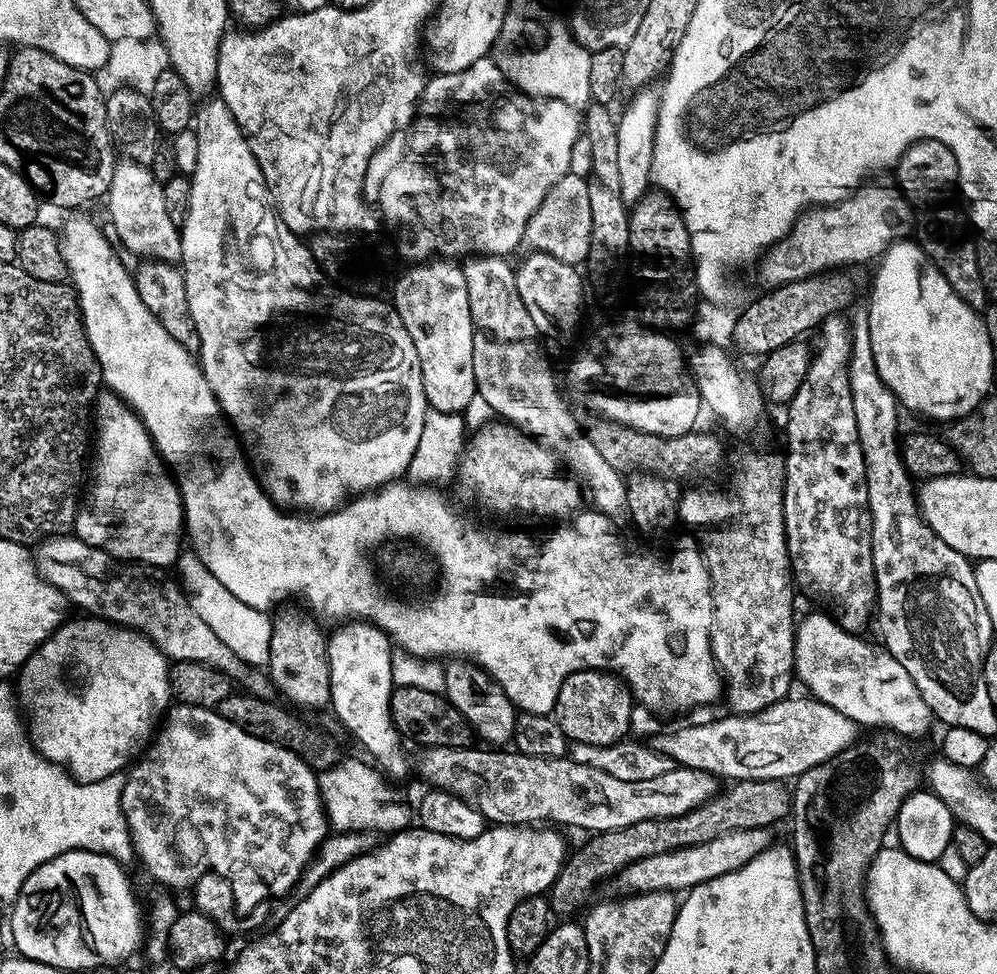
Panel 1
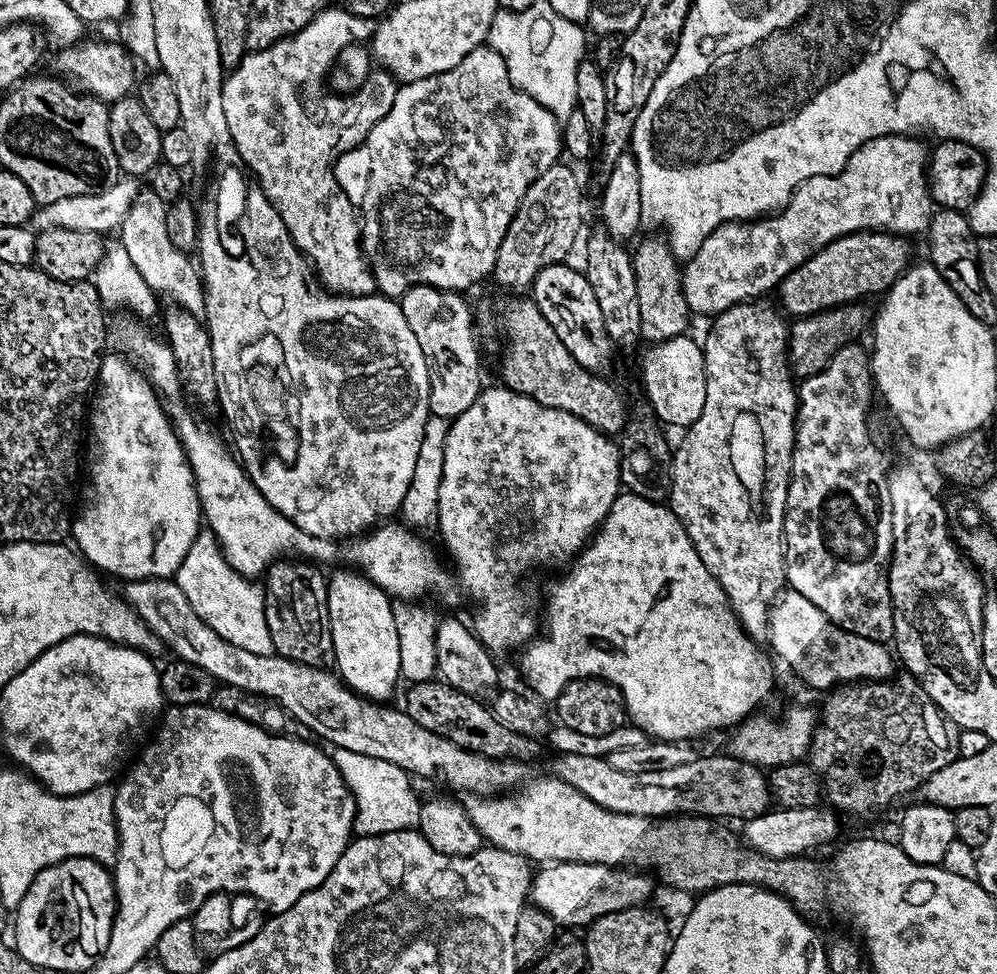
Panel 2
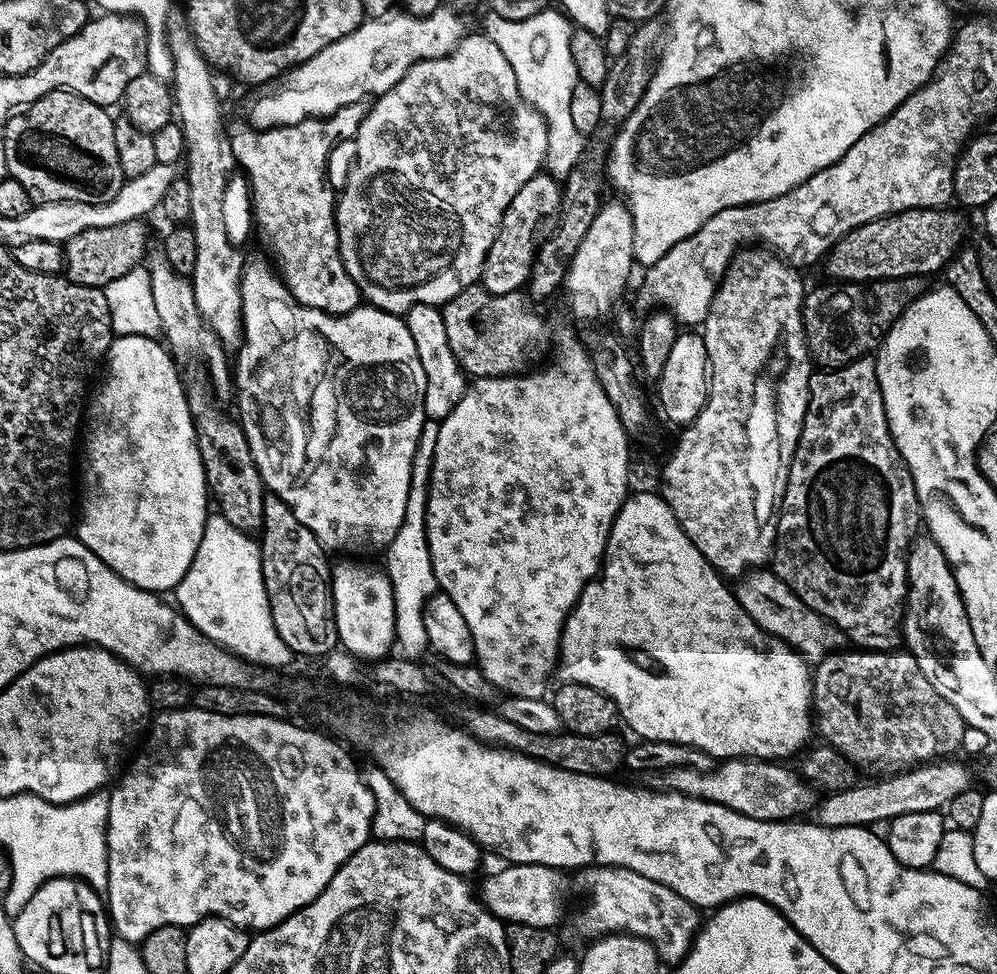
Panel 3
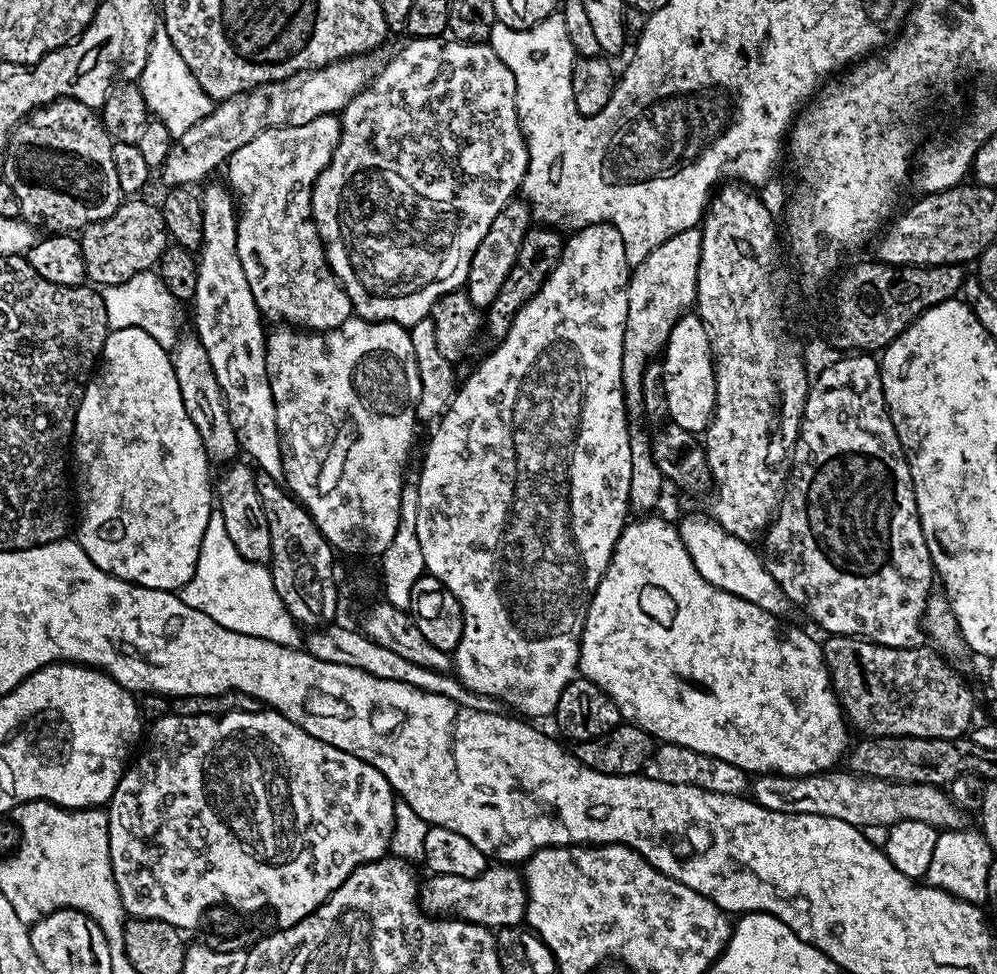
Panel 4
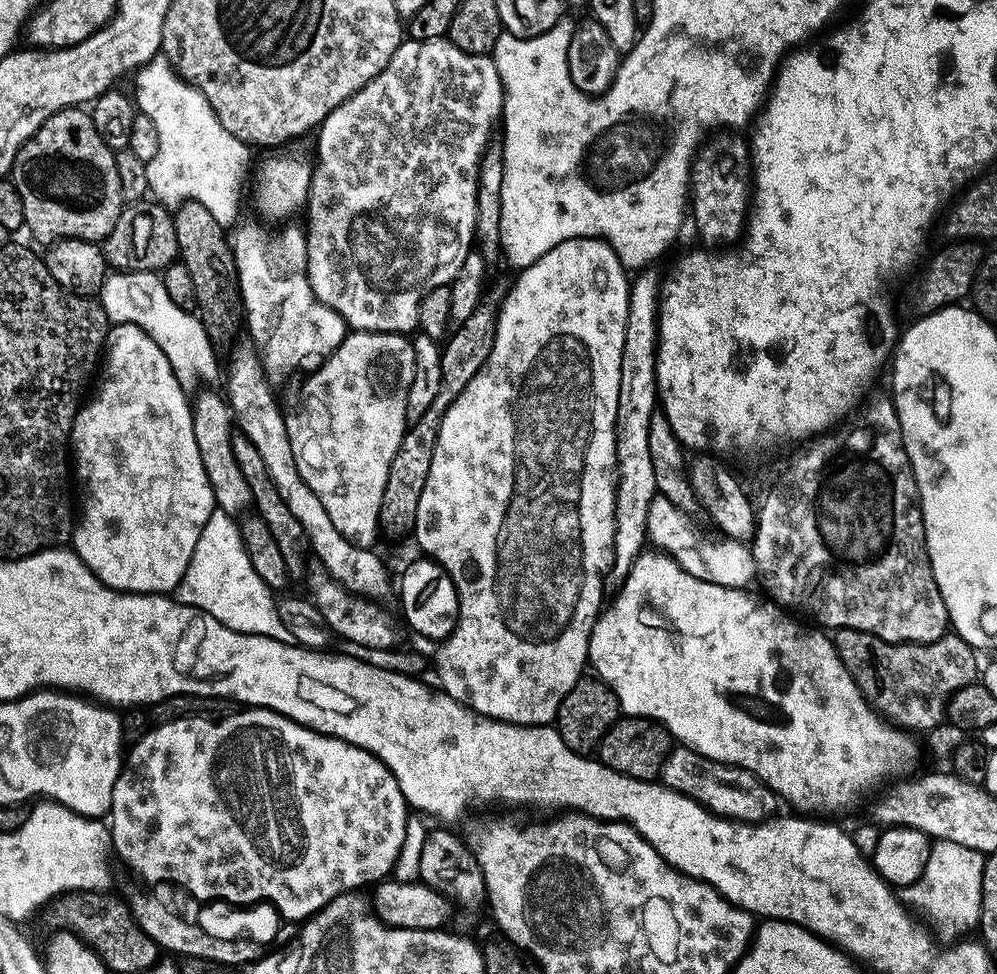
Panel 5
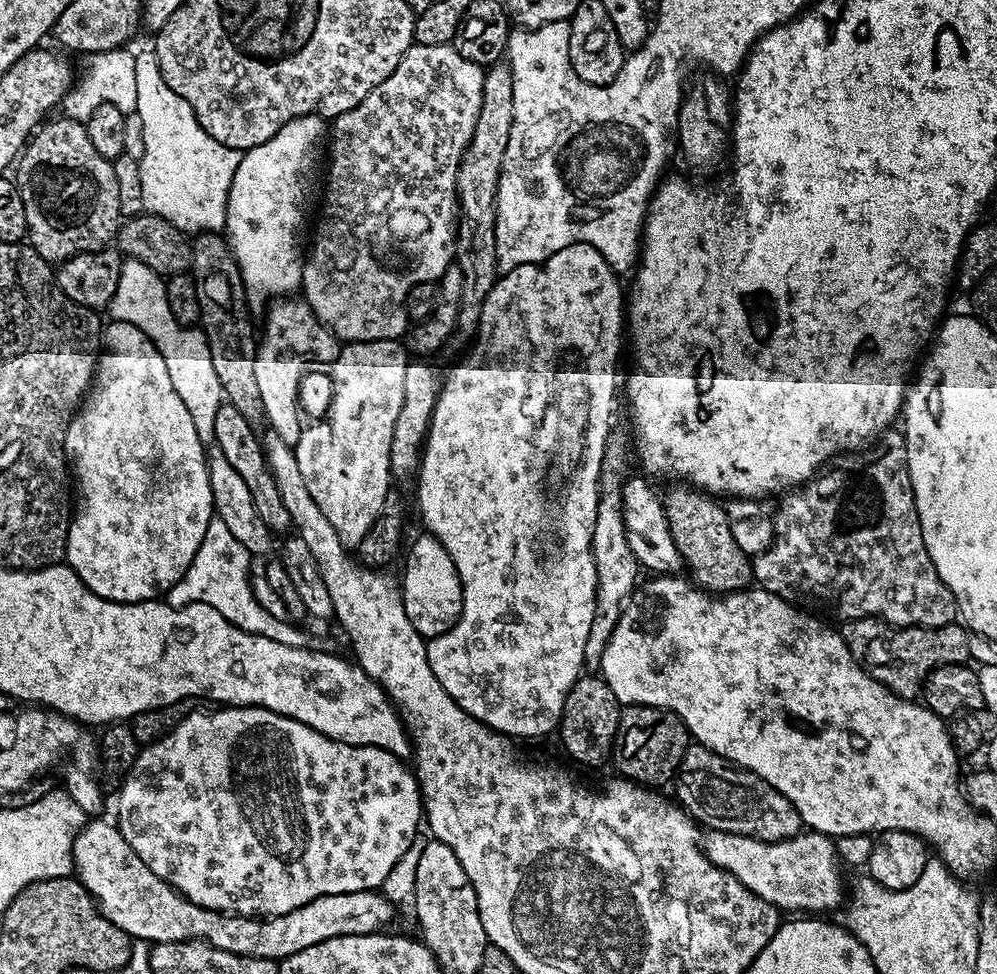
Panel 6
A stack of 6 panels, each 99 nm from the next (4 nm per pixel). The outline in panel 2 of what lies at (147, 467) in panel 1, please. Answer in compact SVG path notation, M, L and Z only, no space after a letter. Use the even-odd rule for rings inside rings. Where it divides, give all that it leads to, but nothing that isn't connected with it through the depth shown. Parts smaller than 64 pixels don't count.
M105 355L100 362L100 375L98 377L99 387L95 389L94 399L90 404L90 428L92 424L92 461L87 461L86 476L88 472L88 501L84 509L79 509L78 515L73 519L71 539L81 556L101 573L109 572L112 576L121 576L121 581L130 580L163 580L175 577L176 571L182 566L190 546L196 535L202 531L202 513L200 510L200 496L196 493L196 479L192 473L192 467L188 464L188 455L180 444L180 437L177 436L175 427L162 403L161 397L155 388L148 381L147 375L131 359L123 355Z

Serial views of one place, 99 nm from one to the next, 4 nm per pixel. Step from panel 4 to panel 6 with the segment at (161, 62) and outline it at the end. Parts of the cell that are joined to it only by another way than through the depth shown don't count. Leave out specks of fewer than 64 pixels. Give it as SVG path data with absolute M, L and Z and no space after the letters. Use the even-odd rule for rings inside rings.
M155 51L140 52L136 62L138 86L136 111L142 118L142 138L146 142L146 150L140 159L144 212L161 216L185 234L219 233L226 222L228 195L232 179L240 165L241 149L222 146L214 138L210 138L206 130L202 130L190 102L186 102L178 94L174 94L170 86L166 86L166 78L162 78Z

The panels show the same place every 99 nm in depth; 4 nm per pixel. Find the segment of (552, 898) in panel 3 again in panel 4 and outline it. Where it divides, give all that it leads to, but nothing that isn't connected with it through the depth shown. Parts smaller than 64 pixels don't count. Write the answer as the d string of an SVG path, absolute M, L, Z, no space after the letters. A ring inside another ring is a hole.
M490 866L486 869L482 874L478 874L477 876L471 876L470 878L462 878L461 876L454 876L454 875L438 875L432 874L429 875L427 878L428 880L424 883L421 883L421 886L418 890L418 903L420 908L423 909L425 913L431 915L436 918L442 918L445 916L449 916L455 918L457 920L468 920L471 924L480 924L484 928L491 928L493 930L499 930L501 928L515 928L517 925L521 923L525 919L526 916L526 909L528 907L528 889L524 886L524 878L523 875L519 871L516 872L514 869L515 867L512 866Z

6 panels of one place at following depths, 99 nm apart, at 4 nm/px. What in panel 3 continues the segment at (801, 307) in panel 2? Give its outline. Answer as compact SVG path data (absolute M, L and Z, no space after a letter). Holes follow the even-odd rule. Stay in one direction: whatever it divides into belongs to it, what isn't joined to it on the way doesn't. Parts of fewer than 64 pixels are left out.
M945 206L943 208L911 208L905 212L893 212L890 216L884 216L880 220L874 222L866 222L857 228L851 228L848 233L843 236L837 244L833 244L826 253L826 261L828 260L828 272L836 282L851 282L853 284L866 284L869 280L901 280L904 276L918 276L921 278L928 278L931 272L939 273L941 270L947 268L952 257L960 251L964 240L964 220L956 212L951 212L951 207Z

